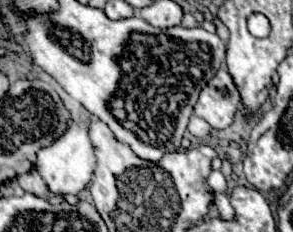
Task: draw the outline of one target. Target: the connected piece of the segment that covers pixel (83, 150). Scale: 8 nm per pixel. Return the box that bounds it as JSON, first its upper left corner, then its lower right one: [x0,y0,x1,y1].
[37,121,95,195]

